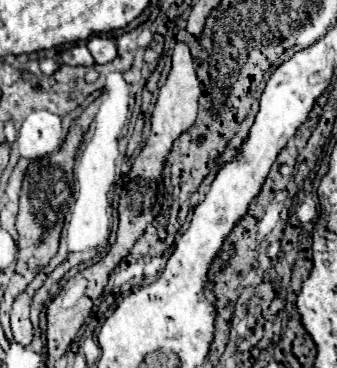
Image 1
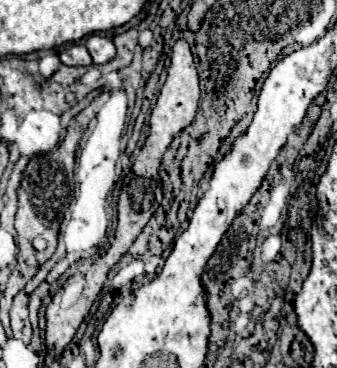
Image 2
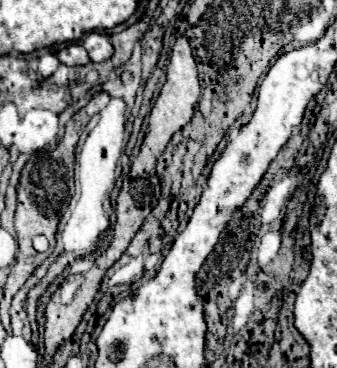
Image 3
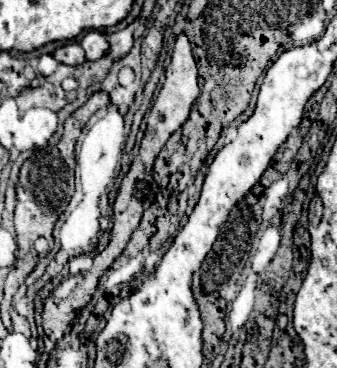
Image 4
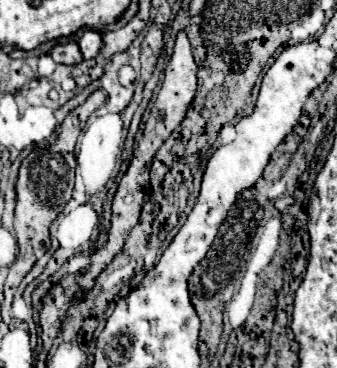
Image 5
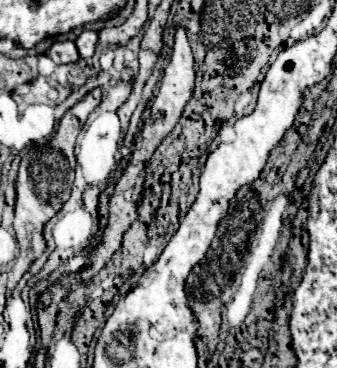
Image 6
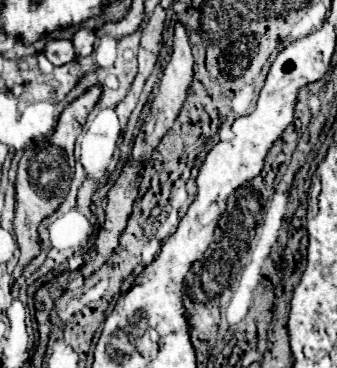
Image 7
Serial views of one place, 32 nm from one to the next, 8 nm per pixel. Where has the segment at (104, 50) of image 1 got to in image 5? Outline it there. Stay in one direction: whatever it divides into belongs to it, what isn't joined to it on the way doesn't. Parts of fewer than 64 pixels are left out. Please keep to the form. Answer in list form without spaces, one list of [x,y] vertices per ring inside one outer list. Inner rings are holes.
[[[86,30],[80,40],[78,40],[78,46],[80,46],[80,52],[84,58],[94,58],[102,46],[102,38],[100,38],[100,32],[96,30]]]

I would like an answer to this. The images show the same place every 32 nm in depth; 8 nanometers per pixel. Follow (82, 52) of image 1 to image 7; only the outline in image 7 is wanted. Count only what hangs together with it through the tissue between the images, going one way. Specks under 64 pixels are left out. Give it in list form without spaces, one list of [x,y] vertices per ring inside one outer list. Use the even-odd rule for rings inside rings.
[[[50,40],[50,42],[44,46],[42,54],[44,54],[54,66],[68,64],[68,62],[72,62],[72,60],[76,58],[70,40]]]

